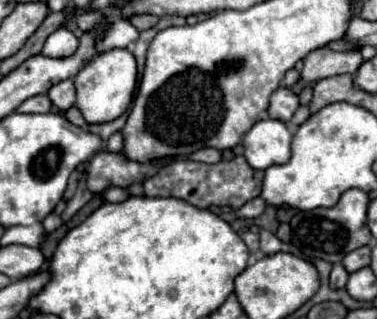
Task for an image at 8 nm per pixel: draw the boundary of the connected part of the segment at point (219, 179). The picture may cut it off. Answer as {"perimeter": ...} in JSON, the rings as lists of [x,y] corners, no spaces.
{"perimeter":[[[234,156],[230,162],[220,160],[218,164],[204,164],[196,160],[176,160],[162,166],[156,176],[144,180],[144,194],[162,196],[162,198],[168,198],[168,196],[180,198],[198,208],[230,206],[236,210],[260,194],[262,178],[264,178],[264,172],[250,168],[244,156]]]}

